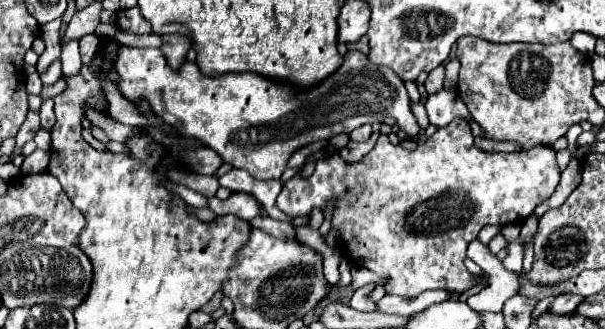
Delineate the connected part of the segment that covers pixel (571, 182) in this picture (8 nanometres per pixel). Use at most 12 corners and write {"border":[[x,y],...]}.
{"border":[[571,159],[561,173],[561,183],[549,199],[537,205],[533,215],[559,205],[581,183],[581,165]]}

